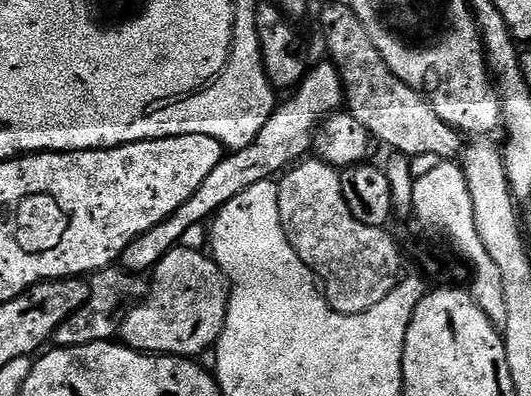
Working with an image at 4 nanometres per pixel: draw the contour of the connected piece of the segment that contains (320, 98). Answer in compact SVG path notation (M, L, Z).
M312 64L303 80L288 97L291 98L288 99L287 105L280 104L276 108L251 145L224 156L223 161L217 163L213 171L209 171L205 183L201 183L198 191L169 220L140 234L140 237L127 248L121 258L122 268L126 272L143 275L146 274L146 269L147 272L154 270L159 260L169 255L169 251L182 242L179 240L194 225L199 225L202 221L210 222L219 209L225 207L225 203L229 203L229 199L237 199L237 195L241 195L241 191L249 191L253 183L278 178L292 163L304 160L310 154L307 153L310 149L312 152L321 122L344 108L343 80L334 65Z

